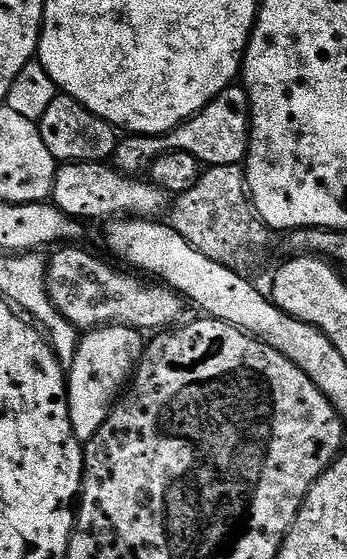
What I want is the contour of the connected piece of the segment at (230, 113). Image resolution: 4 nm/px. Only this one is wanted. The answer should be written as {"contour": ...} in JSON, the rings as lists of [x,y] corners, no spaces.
{"contour":[[[223,95],[210,102],[189,120],[183,121],[177,129],[170,130],[165,135],[126,135],[119,140],[118,149],[112,161],[118,172],[127,175],[142,175],[149,170],[150,164],[166,153],[184,151],[192,155],[203,166],[239,165],[245,160],[249,149],[249,112],[238,111]]]}

